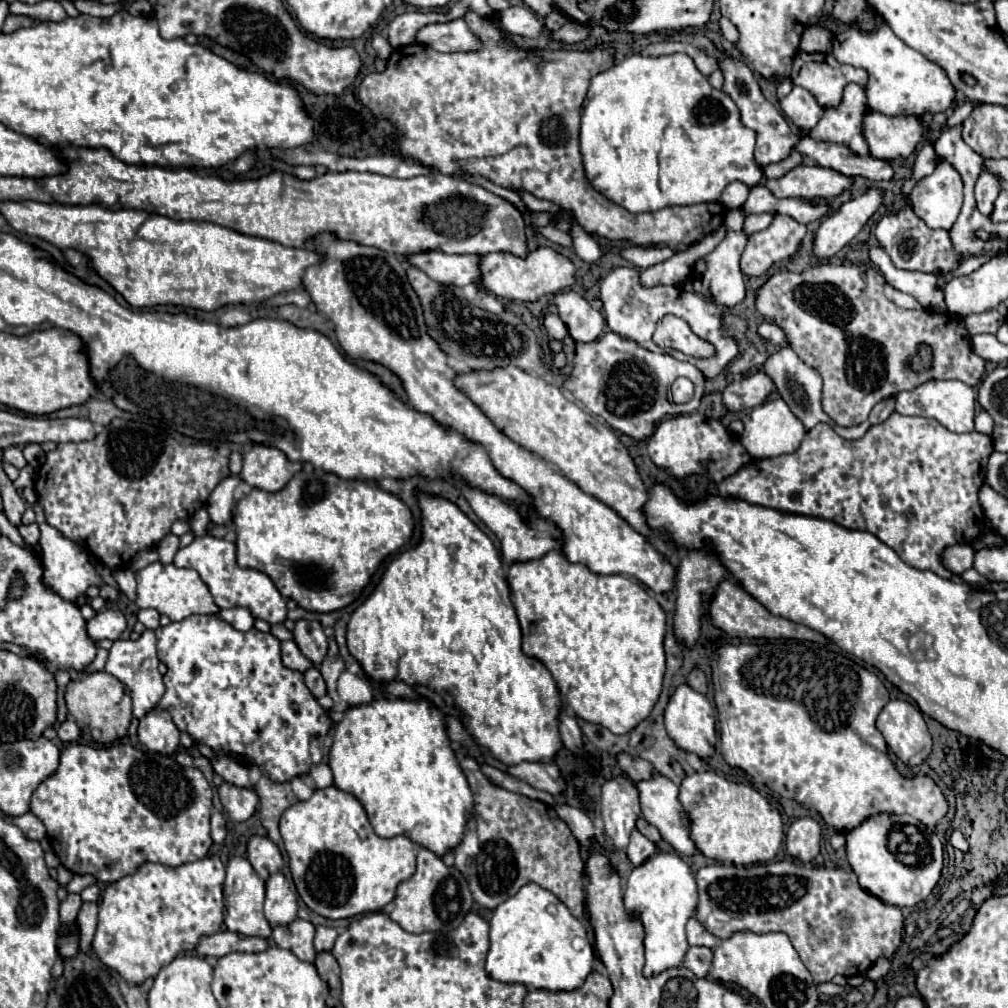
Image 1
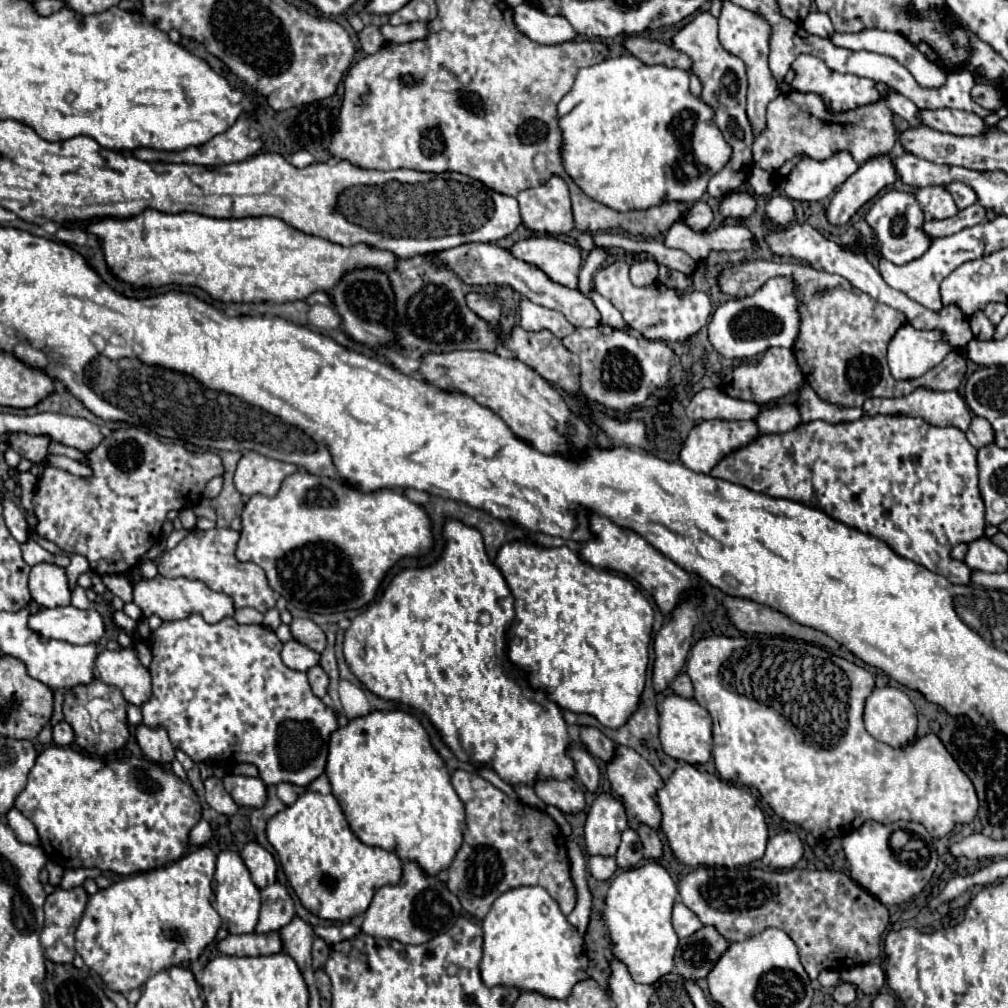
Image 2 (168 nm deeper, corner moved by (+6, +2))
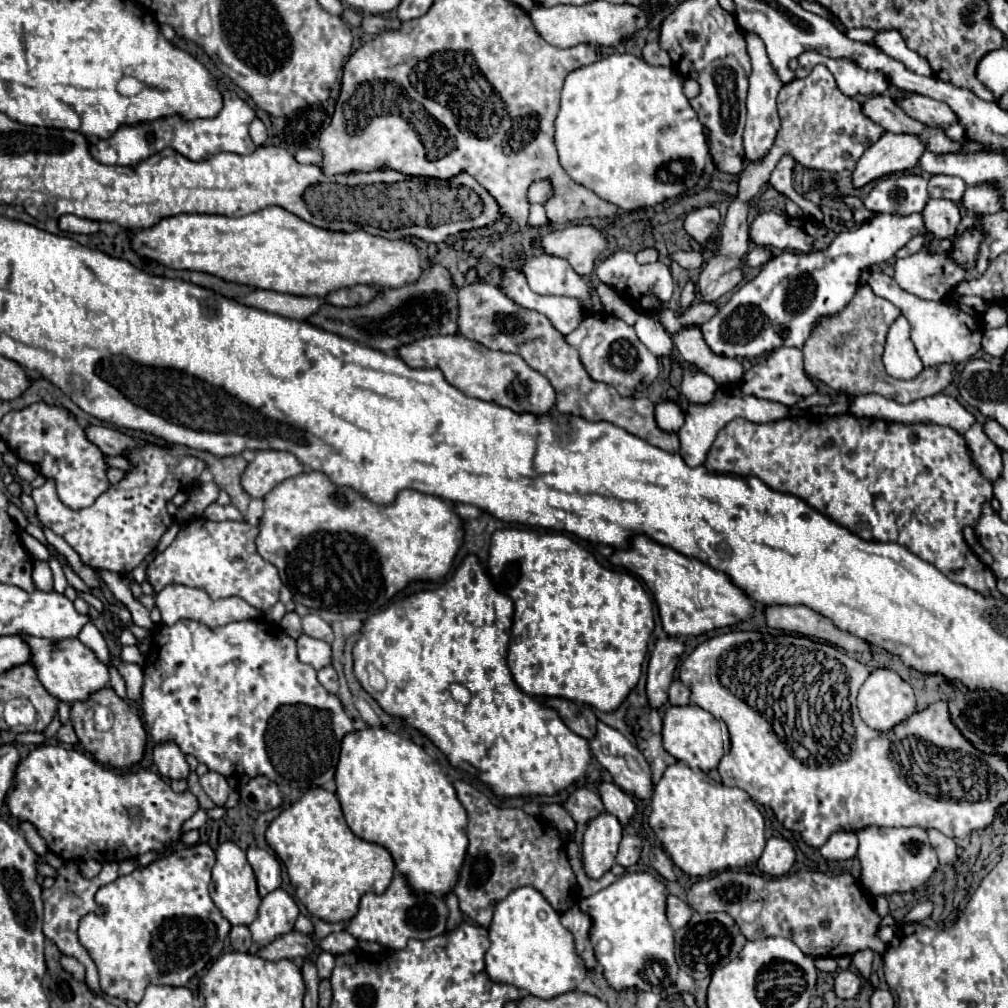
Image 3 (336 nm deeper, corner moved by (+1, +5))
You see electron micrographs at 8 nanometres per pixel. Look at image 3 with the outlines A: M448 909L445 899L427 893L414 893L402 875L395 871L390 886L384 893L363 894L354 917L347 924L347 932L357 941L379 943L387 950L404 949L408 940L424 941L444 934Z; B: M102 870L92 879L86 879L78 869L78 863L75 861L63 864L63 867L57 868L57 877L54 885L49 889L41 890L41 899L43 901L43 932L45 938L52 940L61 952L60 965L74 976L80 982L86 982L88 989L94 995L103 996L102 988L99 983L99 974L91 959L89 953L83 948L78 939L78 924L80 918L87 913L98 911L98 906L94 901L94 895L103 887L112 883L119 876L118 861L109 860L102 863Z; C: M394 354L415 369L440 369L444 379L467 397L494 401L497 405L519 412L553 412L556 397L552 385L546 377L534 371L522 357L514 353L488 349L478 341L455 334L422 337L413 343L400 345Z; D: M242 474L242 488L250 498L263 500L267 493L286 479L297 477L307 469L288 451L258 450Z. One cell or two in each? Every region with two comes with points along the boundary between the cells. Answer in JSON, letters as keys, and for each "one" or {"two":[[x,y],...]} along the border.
{"A":"one","B":{"two":[[61,954],[67,953],[73,956],[84,967],[85,981]]},"C":"one","D":"one"}

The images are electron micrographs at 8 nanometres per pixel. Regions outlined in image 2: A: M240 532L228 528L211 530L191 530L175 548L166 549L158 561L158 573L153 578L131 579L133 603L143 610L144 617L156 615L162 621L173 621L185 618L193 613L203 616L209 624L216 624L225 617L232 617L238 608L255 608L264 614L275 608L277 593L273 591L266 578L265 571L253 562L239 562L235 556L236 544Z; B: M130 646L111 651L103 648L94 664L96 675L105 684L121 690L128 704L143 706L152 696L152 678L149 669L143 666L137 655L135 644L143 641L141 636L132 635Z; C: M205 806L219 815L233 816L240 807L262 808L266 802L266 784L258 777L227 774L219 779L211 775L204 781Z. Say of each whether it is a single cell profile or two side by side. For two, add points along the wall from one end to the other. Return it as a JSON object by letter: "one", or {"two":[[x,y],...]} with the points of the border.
{"A":{"two":[[157,573],[169,577],[200,579],[214,591],[227,595],[236,608]]},"B":"one","C":{"two":[[221,779],[224,790],[240,806]]}}

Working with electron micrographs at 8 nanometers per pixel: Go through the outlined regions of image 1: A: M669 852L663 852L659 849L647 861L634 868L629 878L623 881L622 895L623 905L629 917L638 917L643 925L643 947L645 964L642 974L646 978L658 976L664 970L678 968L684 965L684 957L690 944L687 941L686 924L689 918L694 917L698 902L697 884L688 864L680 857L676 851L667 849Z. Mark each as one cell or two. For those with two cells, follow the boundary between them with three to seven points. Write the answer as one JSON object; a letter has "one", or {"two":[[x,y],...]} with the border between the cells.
{"A":"one"}

